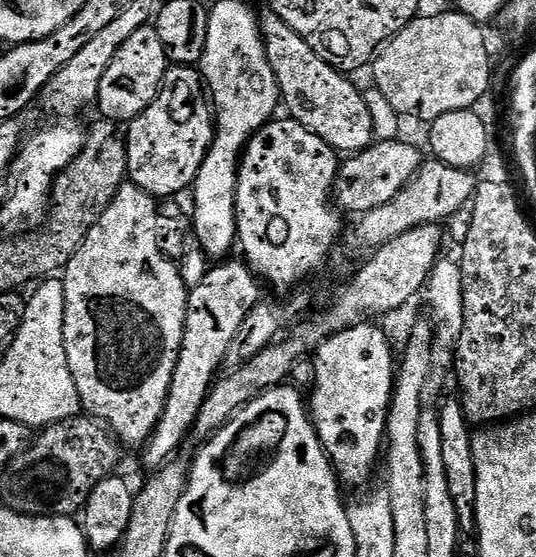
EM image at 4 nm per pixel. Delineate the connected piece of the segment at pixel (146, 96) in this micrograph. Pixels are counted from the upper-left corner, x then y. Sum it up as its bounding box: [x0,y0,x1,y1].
[98,26,168,125]

